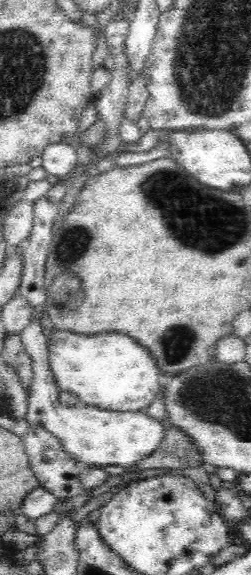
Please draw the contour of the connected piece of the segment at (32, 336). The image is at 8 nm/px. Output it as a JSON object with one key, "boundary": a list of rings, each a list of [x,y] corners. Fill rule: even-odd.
{"boundary":[[[32,317],[31,323],[20,334],[25,351],[31,357],[33,367],[33,385],[31,396],[27,398],[28,410],[24,418],[29,424],[39,422],[45,426],[45,431],[57,436],[63,444],[64,450],[77,463],[84,463],[87,468],[127,467],[132,469],[141,459],[149,458],[161,445],[165,437],[165,429],[161,422],[145,414],[134,411],[101,411],[94,407],[78,405],[65,406],[59,400],[59,389],[56,378],[50,371],[48,363],[48,344],[41,333],[41,326]]]}

